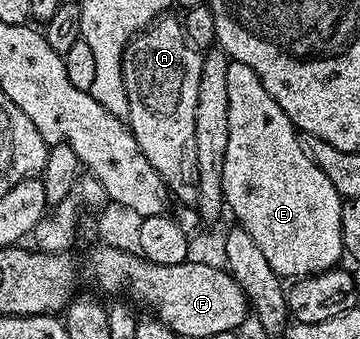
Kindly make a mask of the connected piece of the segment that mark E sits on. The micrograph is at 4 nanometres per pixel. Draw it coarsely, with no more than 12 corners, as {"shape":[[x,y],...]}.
{"shape":[[228,66],[222,189],[277,276],[343,259],[342,195]]}

